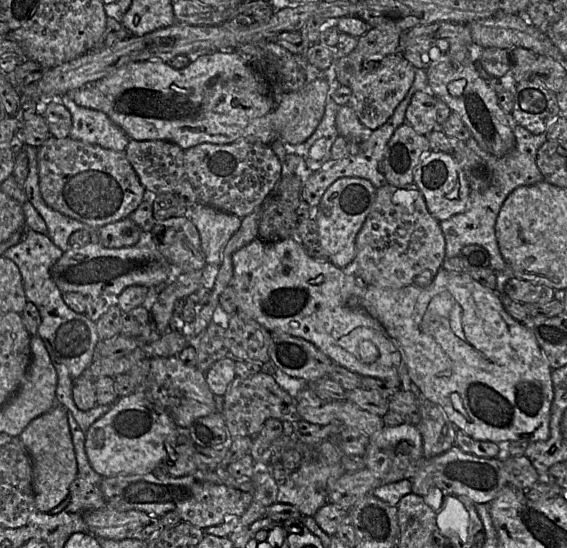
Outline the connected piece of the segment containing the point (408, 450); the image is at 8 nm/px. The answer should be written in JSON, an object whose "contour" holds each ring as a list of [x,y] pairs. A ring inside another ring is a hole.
{"contour":[[[402,423],[397,426],[384,426],[369,436],[369,443],[363,455],[365,466],[382,483],[393,483],[411,479],[423,459],[422,436],[416,425]]]}

